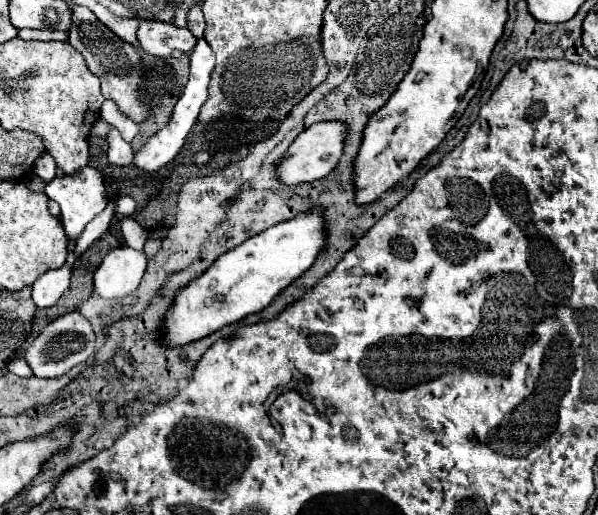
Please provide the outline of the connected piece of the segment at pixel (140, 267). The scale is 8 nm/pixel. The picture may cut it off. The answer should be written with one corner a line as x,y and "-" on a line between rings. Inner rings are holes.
132,247
112,249
94,273
94,291
106,299
124,297
136,291
146,271
146,263
148,257
144,251

